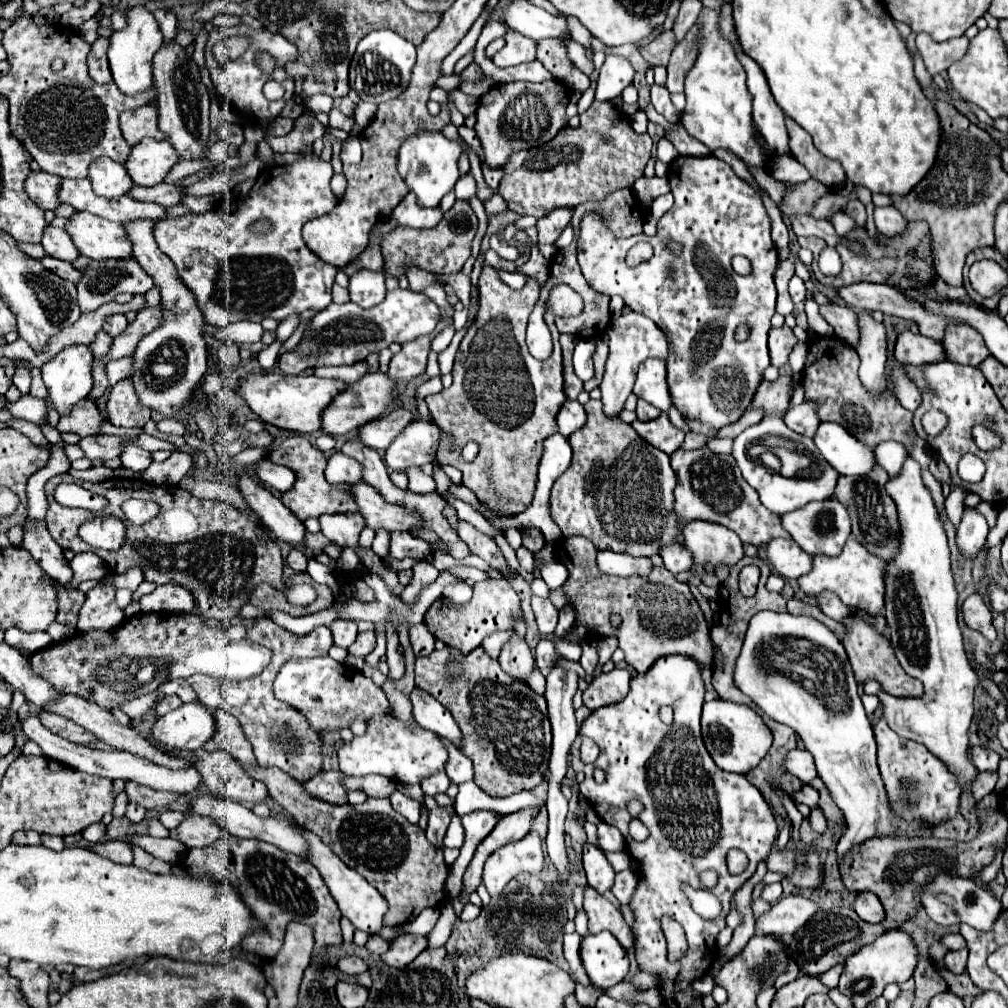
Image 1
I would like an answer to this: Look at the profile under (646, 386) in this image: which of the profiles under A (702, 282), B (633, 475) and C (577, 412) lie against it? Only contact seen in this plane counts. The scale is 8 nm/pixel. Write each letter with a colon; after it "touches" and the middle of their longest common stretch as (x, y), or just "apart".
A: touches (666, 384)
B: apart
C: apart

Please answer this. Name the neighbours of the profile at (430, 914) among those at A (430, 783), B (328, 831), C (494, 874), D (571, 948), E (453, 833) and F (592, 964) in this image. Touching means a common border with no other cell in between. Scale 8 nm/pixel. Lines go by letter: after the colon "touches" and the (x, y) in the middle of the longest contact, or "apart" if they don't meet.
A: apart
B: touches (418, 914)
C: apart
D: apart
E: apart
F: apart

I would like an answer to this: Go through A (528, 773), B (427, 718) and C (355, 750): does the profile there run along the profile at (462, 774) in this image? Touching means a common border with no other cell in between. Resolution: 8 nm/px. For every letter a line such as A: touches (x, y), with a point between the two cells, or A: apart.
A: touches (470, 761)
B: touches (448, 740)
C: touches (446, 751)

